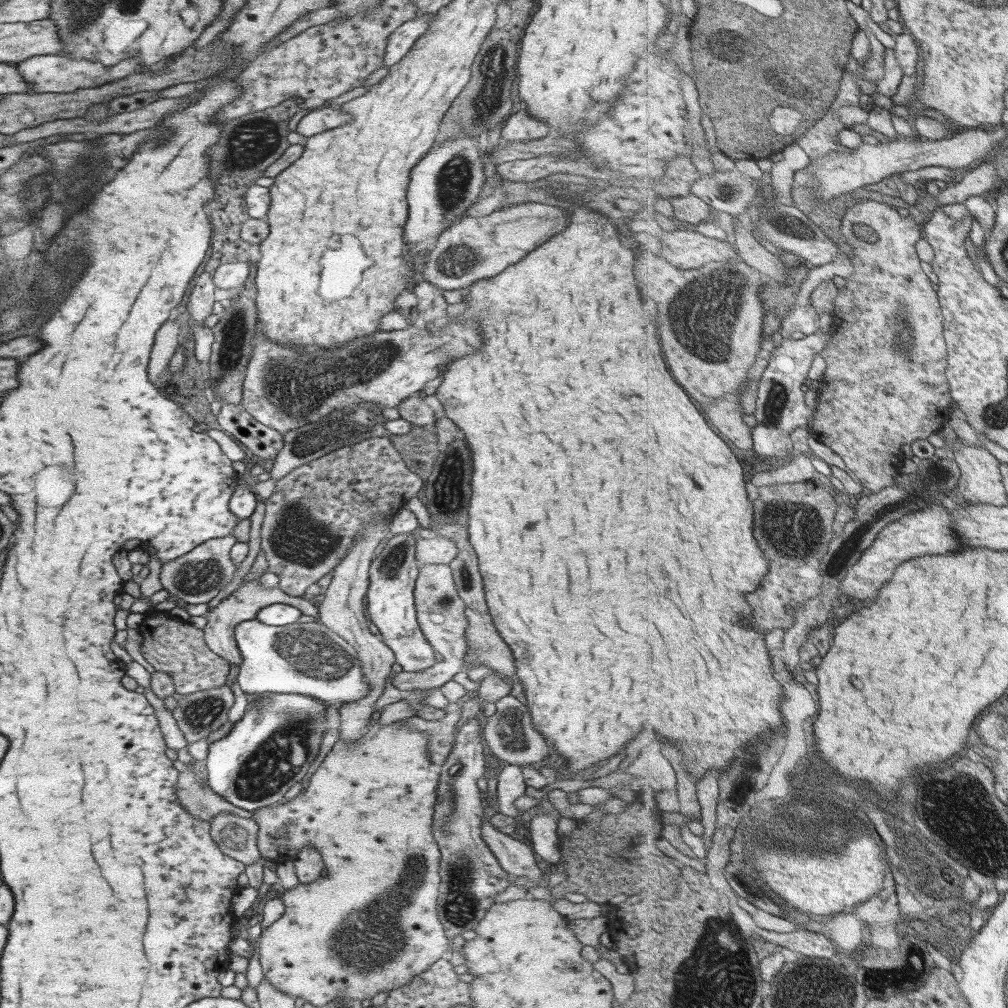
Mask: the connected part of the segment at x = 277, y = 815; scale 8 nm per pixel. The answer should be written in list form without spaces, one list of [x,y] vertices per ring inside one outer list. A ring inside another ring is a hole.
[[[377,721],[371,722],[361,738],[356,742],[338,740],[323,760],[307,784],[305,792],[287,802],[274,803],[263,806],[257,811],[251,812],[251,819],[257,824],[256,847],[261,856],[268,858],[279,865],[285,861],[293,860],[294,856],[304,847],[309,845],[315,847],[322,858],[323,874],[321,878],[309,882],[309,884],[297,884],[291,890],[285,890],[281,894],[281,902],[284,909],[283,914],[269,926],[260,932],[255,939],[259,948],[259,966],[261,967],[262,978],[264,978],[275,990],[290,996],[308,1001],[313,1006],[323,1006],[328,1002],[347,998],[351,1000],[367,1000],[373,998],[378,992],[389,993],[394,988],[399,988],[409,982],[416,974],[423,972],[436,960],[448,957],[454,949],[450,940],[446,937],[445,931],[437,916],[437,899],[439,890],[438,877],[438,851],[437,843],[432,837],[431,824],[432,813],[435,804],[435,790],[439,786],[439,774],[431,772],[427,759],[428,738],[422,730],[412,730],[402,726],[400,722],[393,724],[379,725]]]

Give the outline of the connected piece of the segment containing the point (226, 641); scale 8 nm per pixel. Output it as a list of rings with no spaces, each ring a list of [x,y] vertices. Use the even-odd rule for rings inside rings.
[[[255,579],[254,581],[248,581],[245,585],[241,585],[241,587],[235,589],[231,595],[222,599],[213,609],[207,611],[205,614],[206,624],[202,628],[207,648],[217,654],[219,658],[226,660],[229,665],[239,667],[242,663],[242,658],[236,647],[234,626],[238,622],[253,619],[260,608],[275,603],[290,604],[297,608],[297,610],[300,610],[302,615],[312,616],[316,622],[318,622],[318,608],[313,606],[313,601],[308,602],[303,598],[293,599],[278,587],[261,587],[258,583],[258,579]]]

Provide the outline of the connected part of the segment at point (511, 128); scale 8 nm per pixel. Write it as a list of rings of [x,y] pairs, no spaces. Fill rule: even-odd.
[[[520,111],[509,115],[501,128],[501,141],[525,142],[543,138],[549,131],[548,126],[536,118],[531,118],[528,112]]]

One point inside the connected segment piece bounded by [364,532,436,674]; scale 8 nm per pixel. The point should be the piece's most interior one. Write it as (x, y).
(389, 603)

